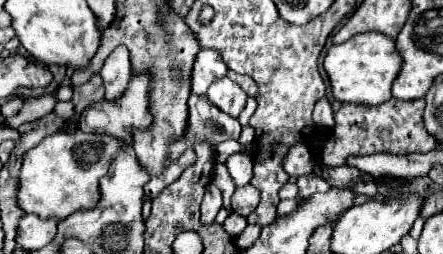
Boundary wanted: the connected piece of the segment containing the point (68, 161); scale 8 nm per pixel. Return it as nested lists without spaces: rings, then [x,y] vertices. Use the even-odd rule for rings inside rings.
[[[82,130],[70,134],[70,132],[58,132],[52,134],[48,138],[44,138],[36,148],[32,148],[26,156],[24,156],[24,164],[20,170],[20,192],[18,192],[18,206],[24,212],[32,212],[38,214],[40,218],[68,218],[74,212],[80,210],[92,210],[98,206],[100,202],[100,178],[106,174],[106,170],[110,168],[112,158],[116,158],[116,154],[122,152],[122,144],[120,140],[116,140],[114,136],[106,136],[106,134],[84,134]]]

